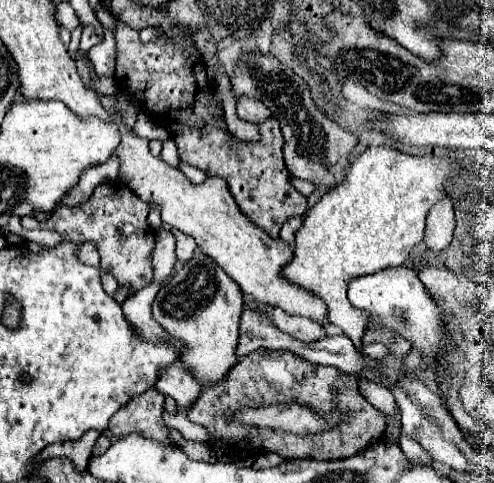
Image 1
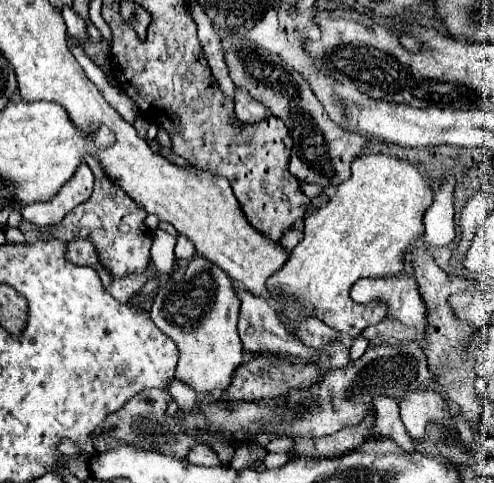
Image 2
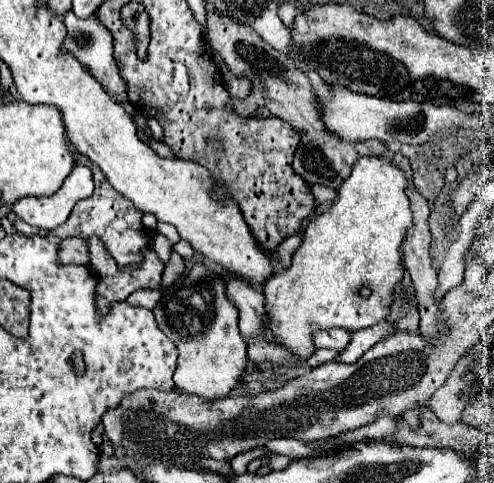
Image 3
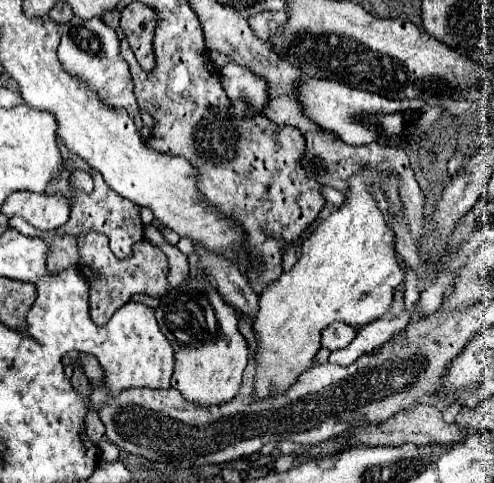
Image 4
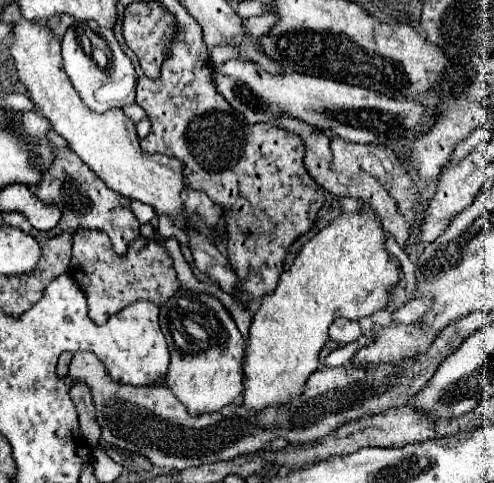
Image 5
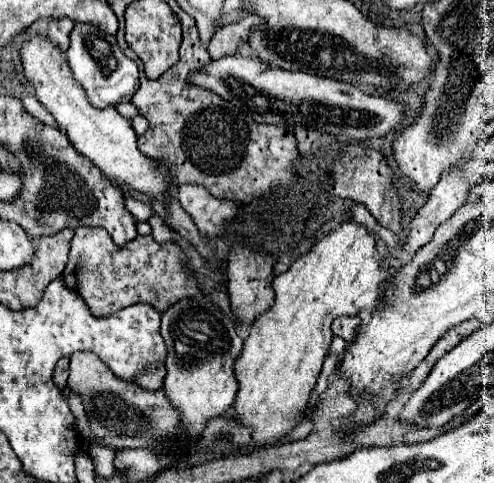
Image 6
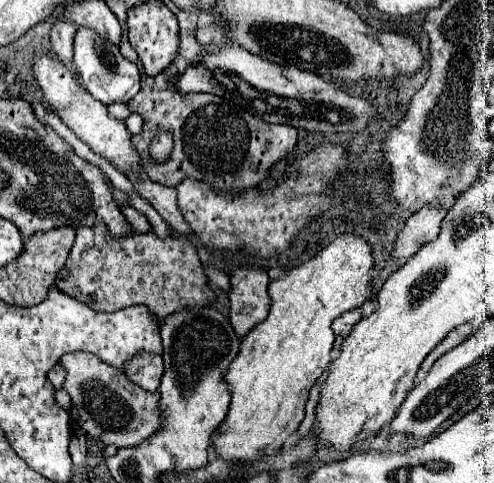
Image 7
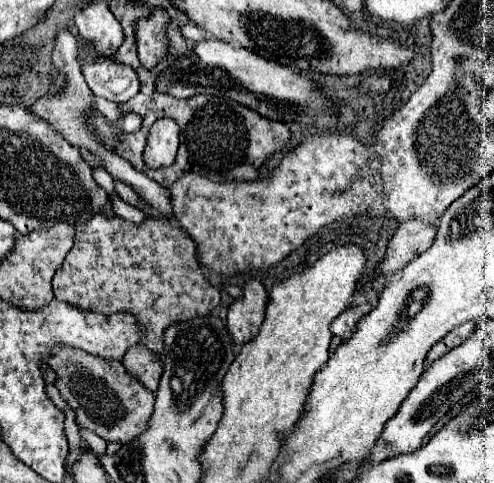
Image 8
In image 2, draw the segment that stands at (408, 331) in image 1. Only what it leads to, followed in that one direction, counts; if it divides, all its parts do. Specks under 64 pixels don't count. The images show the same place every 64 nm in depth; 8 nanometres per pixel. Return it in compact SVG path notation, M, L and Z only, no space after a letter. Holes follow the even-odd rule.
M362 278L352 288L352 300L358 304L368 304L372 300L384 300L388 306L388 316L418 330L418 336L426 330L426 306L418 292L414 278Z

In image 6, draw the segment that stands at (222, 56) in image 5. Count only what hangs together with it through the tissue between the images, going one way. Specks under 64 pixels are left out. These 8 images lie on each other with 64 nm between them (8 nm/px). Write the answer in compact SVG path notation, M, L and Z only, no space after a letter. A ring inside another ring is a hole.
M249 14L244 16L242 20L234 22L234 24L228 24L228 26L222 26L214 38L210 40L208 44L208 54L210 58L222 58L226 54L232 54L238 50L238 46L244 46L246 44L246 38L248 38L248 30L250 28L264 28L266 21L257 15Z

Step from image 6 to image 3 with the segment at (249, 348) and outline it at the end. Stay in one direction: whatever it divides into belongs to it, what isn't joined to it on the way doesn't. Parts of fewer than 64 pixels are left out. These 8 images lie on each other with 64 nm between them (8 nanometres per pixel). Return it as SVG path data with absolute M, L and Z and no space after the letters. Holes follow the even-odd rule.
M360 158L352 174L338 188L338 200L332 208L314 218L306 232L300 248L294 254L292 266L280 274L272 274L264 284L264 308L266 322L264 326L282 344L296 360L308 360L314 354L312 334L320 328L340 326L350 332L378 324L390 314L390 304L394 300L394 288L404 276L404 264L400 254L400 244L406 236L406 230L412 226L410 200L406 198L408 180L400 168L390 164L384 158ZM368 286L370 296L358 296L360 288Z

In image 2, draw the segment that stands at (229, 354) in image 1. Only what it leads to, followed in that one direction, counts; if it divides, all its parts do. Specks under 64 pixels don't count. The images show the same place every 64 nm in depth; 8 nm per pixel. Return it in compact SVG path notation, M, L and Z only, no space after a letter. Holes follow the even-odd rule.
M196 256L188 264L182 280L172 278L166 288L158 290L150 316L154 324L176 342L180 350L176 378L188 384L194 392L210 394L214 390L226 390L234 370L246 360L236 332L238 310L240 300L232 288L232 280L202 256Z

